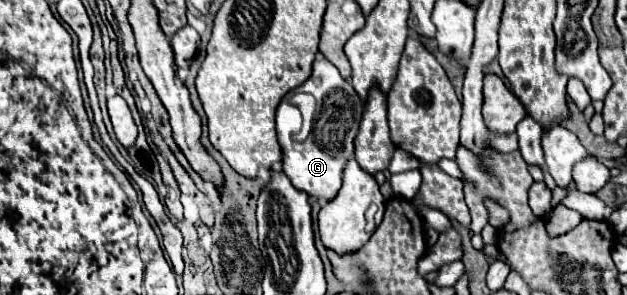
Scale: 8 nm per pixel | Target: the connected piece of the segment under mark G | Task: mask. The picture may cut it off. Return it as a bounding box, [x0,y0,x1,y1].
[276,52,362,202]

